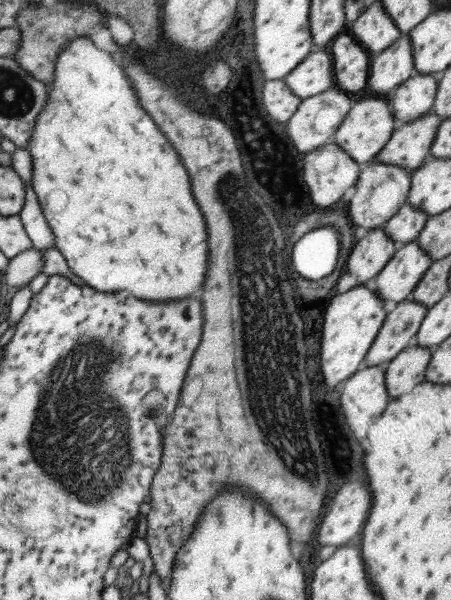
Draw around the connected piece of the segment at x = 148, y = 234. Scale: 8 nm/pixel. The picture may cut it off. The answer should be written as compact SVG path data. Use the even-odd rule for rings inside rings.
M79 36L65 44L57 56L55 68L53 68L53 82L46 89L45 108L35 116L36 124L33 128L28 146L32 161L31 188L37 197L39 209L51 228L55 237L54 248L57 249L66 266L77 275L84 284L97 290L97 292L129 292L133 298L143 302L169 302L169 300L183 300L195 294L197 288L203 286L203 278L207 272L207 232L205 232L205 221L201 215L201 209L193 199L189 177L185 167L178 155L170 146L167 138L156 128L151 117L139 104L135 90L129 82L129 78L123 72L121 62L111 52L97 48L93 40L88 37Z

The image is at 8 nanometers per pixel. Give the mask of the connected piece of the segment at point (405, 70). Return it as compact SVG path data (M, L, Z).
M402 33L385 50L371 56L366 83L374 96L388 97L414 73L411 43L407 33Z

